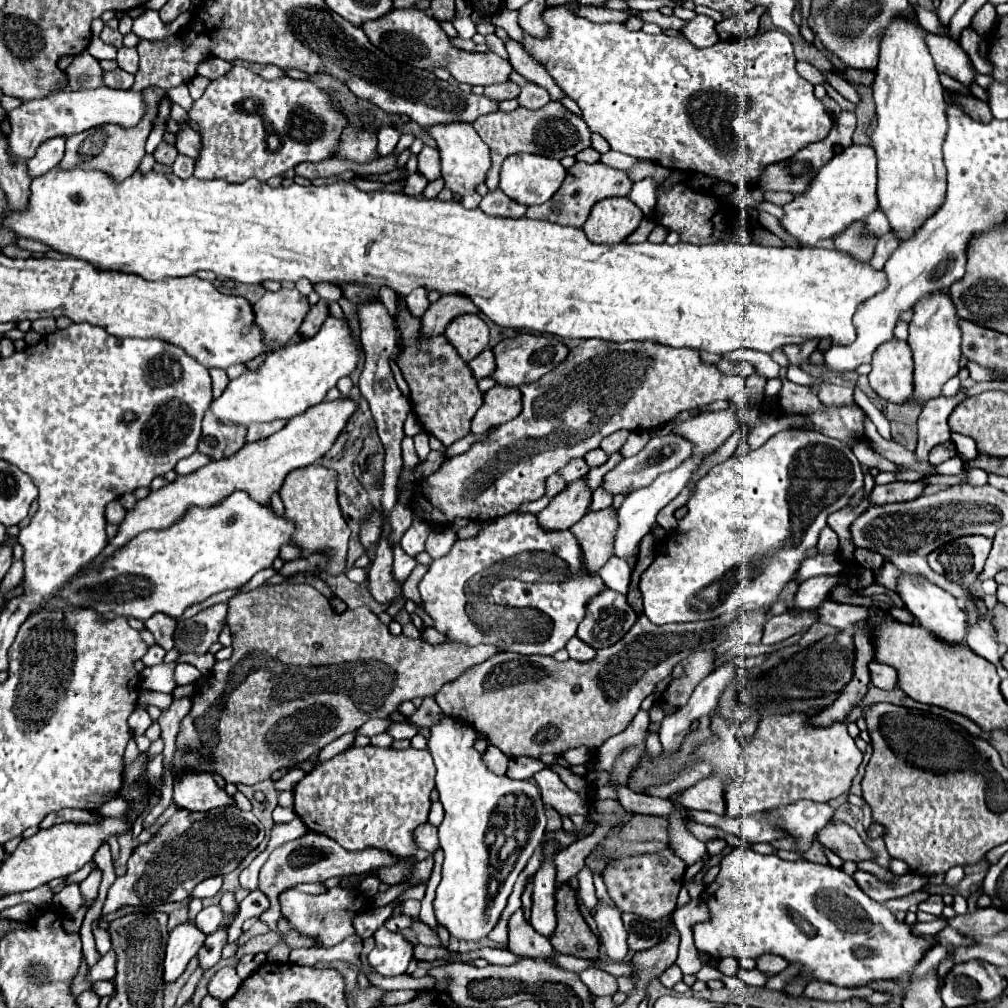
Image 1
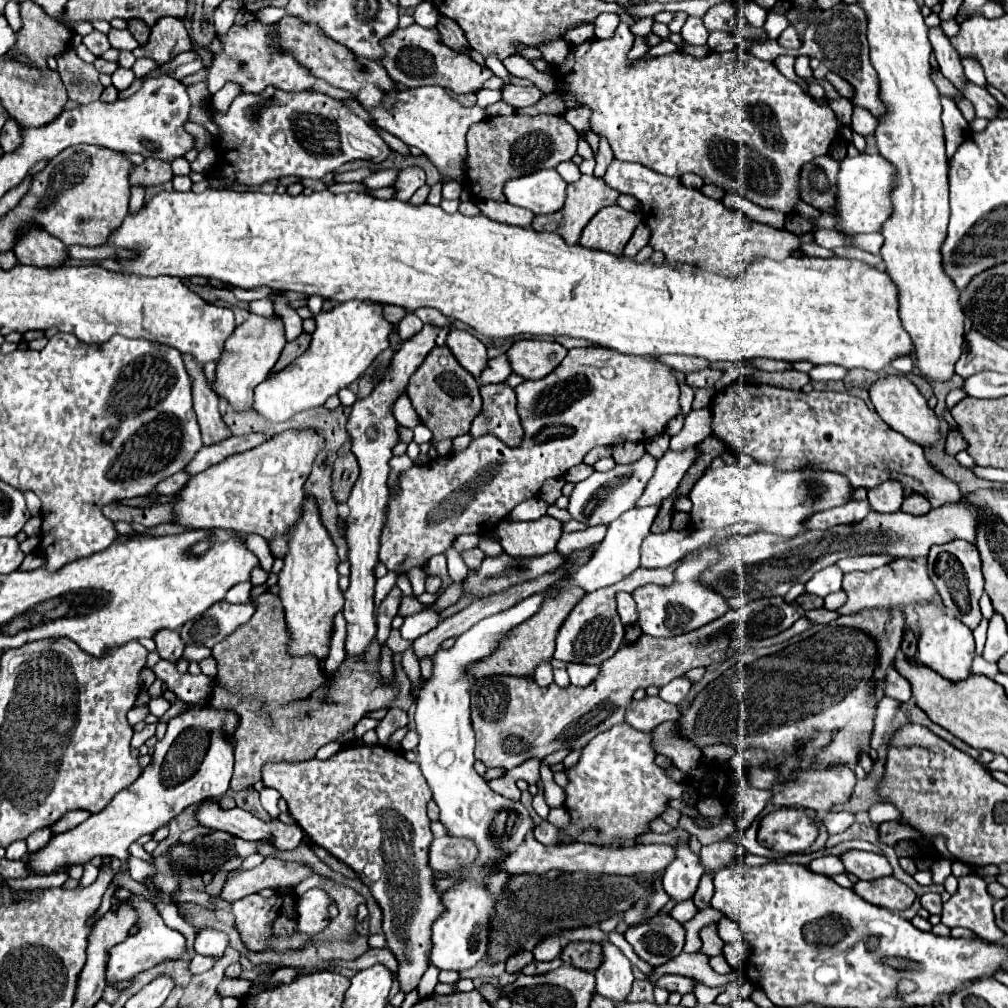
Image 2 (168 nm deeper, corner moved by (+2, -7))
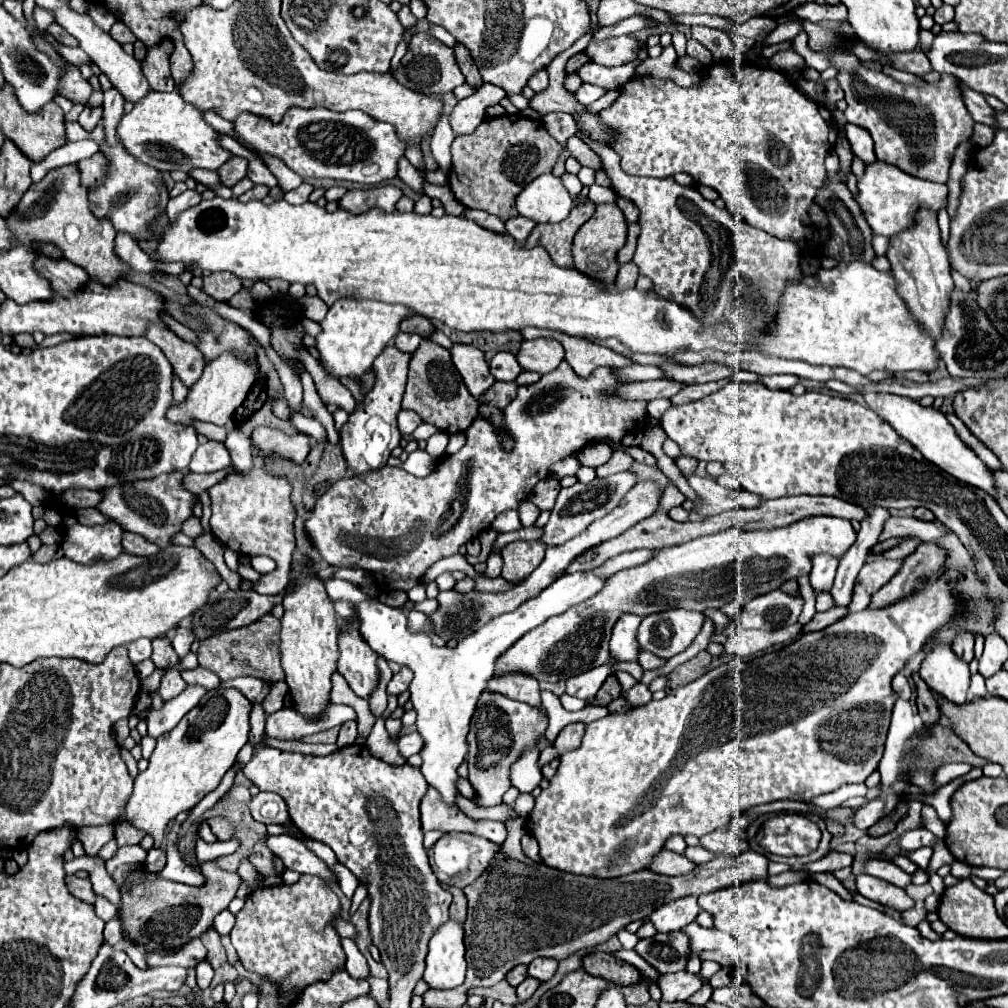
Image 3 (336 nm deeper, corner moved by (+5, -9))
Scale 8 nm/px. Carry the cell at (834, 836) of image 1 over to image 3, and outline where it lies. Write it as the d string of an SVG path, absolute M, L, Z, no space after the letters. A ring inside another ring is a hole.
M866 860L864 874L876 876L876 878L886 880L886 882L900 886L900 888L906 888L910 884L910 874L906 874L902 868L898 868L892 862L886 862L886 860Z

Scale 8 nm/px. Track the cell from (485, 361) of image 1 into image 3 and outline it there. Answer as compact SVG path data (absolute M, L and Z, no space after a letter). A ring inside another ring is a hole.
M498 352L498 354L490 360L490 374L492 374L496 380L512 382L520 372L522 372L522 368L518 368L518 362L516 362L514 354L510 354L510 352Z

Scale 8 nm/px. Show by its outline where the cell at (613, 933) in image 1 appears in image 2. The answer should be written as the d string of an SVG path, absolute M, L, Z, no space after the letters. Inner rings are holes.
M605 942L601 946L603 946L603 964L595 970L597 994L609 998L613 1006L619 1006L627 1002L627 996L631 992L633 984L631 962L621 954L621 950L615 944Z

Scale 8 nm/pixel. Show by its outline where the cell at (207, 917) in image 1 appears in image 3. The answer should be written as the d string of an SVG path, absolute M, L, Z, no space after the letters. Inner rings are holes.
M208 958L200 960L198 966L196 966L196 982L198 982L198 986L200 986L202 990L208 988L210 982L212 982L212 978L214 978L214 968L212 968L210 960L208 960Z

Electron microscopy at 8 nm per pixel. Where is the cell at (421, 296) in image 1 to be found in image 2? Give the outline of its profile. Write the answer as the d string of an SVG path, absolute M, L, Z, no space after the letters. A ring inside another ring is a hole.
M409 312L409 314L401 320L401 324L397 326L397 330L399 330L399 338L405 342L405 340L413 338L421 328L423 328L423 322L421 322L413 312Z

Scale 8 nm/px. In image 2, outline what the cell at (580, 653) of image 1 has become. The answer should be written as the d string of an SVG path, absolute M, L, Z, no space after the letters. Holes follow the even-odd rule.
M569 664L567 666L567 674L571 678L573 686L589 686L589 682L593 682L593 678L597 678L599 674L599 666L585 666L585 664Z

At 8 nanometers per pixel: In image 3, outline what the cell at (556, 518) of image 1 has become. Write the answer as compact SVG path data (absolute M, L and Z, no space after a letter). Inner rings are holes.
M518 540L504 546L500 554L504 560L502 576L510 582L520 582L540 566L546 554L546 544L542 544L542 540L536 540L536 542Z

